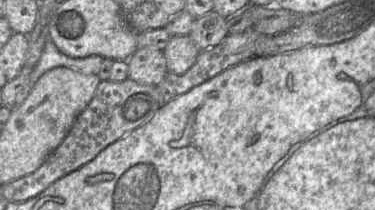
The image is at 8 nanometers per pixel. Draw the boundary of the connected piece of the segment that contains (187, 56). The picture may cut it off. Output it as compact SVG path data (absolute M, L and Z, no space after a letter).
M189 35L172 36L163 50L168 72L186 73L196 62L200 51Z

